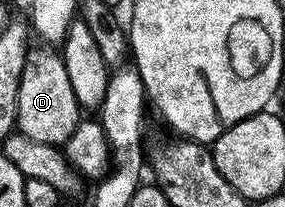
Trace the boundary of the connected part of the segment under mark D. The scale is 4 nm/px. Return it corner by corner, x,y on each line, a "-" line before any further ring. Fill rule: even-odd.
31,48
26,55
24,75
20,79
16,129
36,143
62,147
72,135
72,131
76,131
80,120
80,106
76,91
72,91
72,82
68,80
68,71
61,56
53,48
41,48

